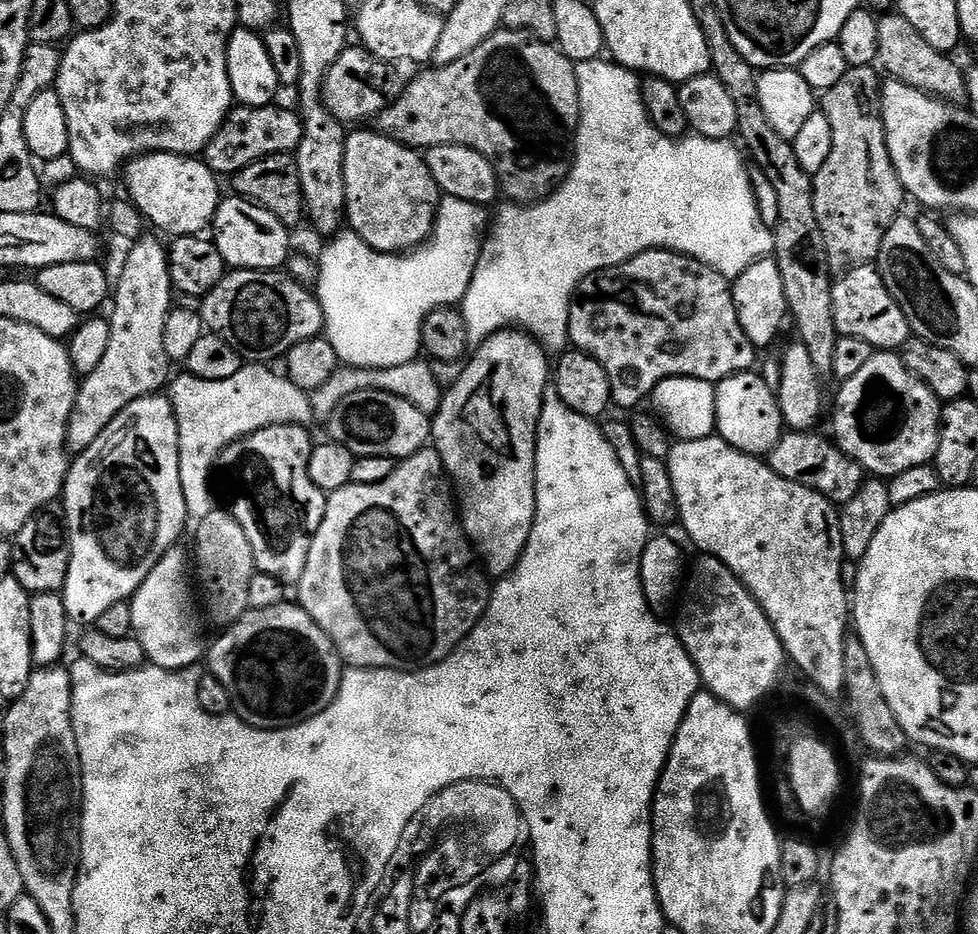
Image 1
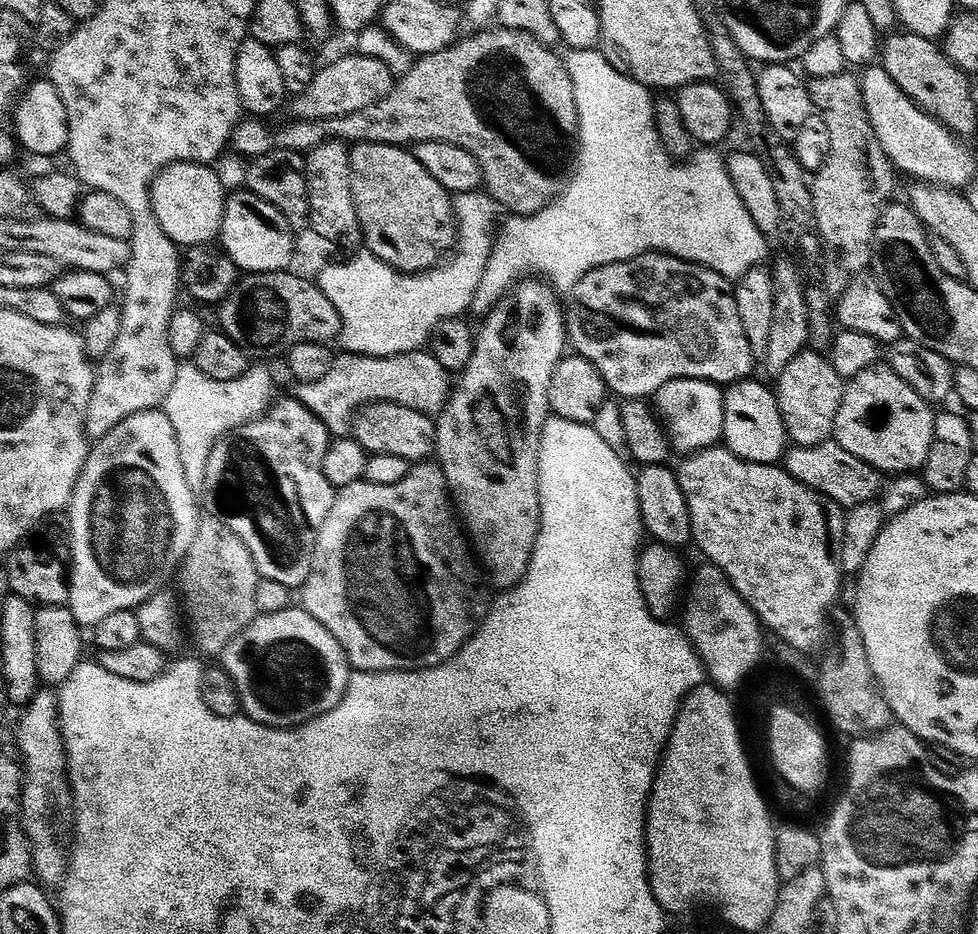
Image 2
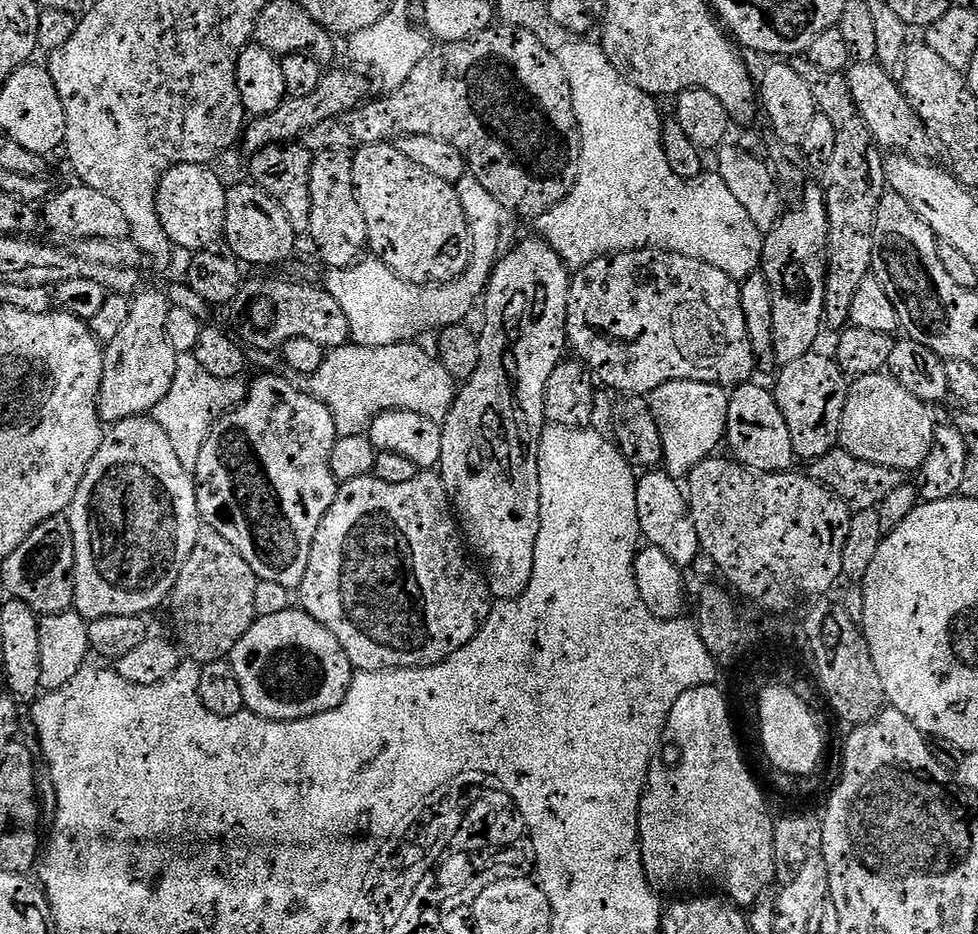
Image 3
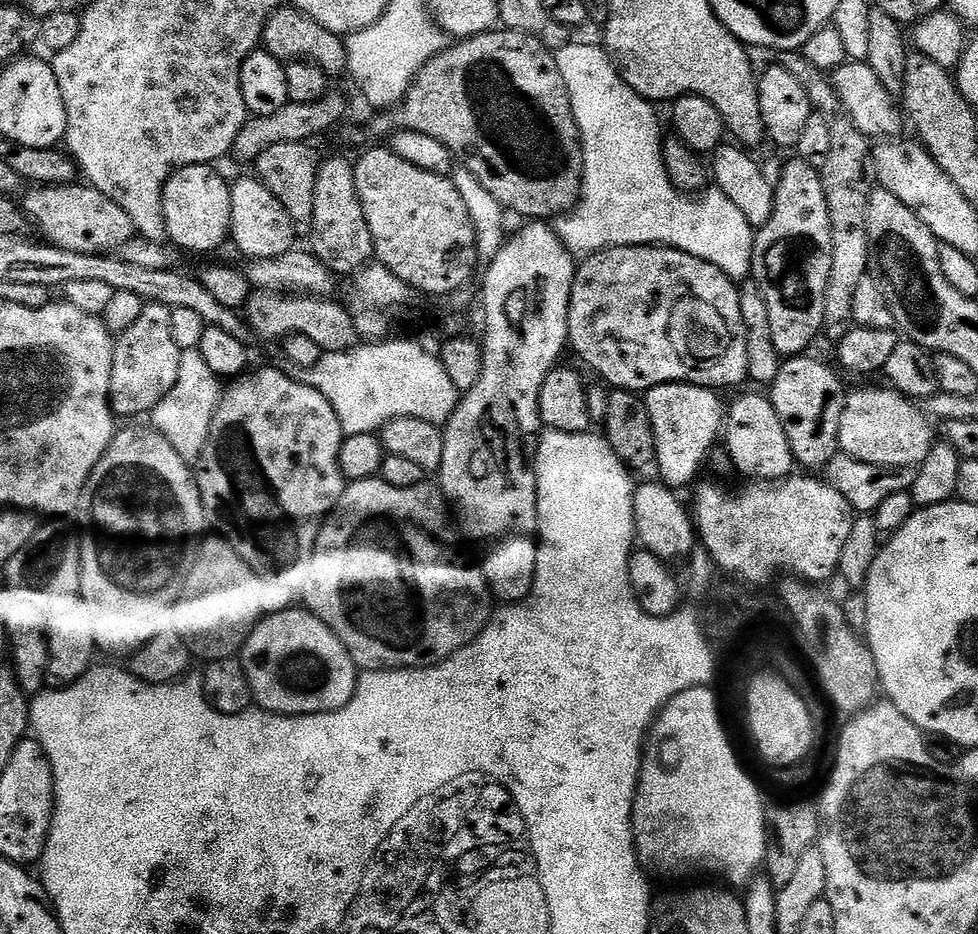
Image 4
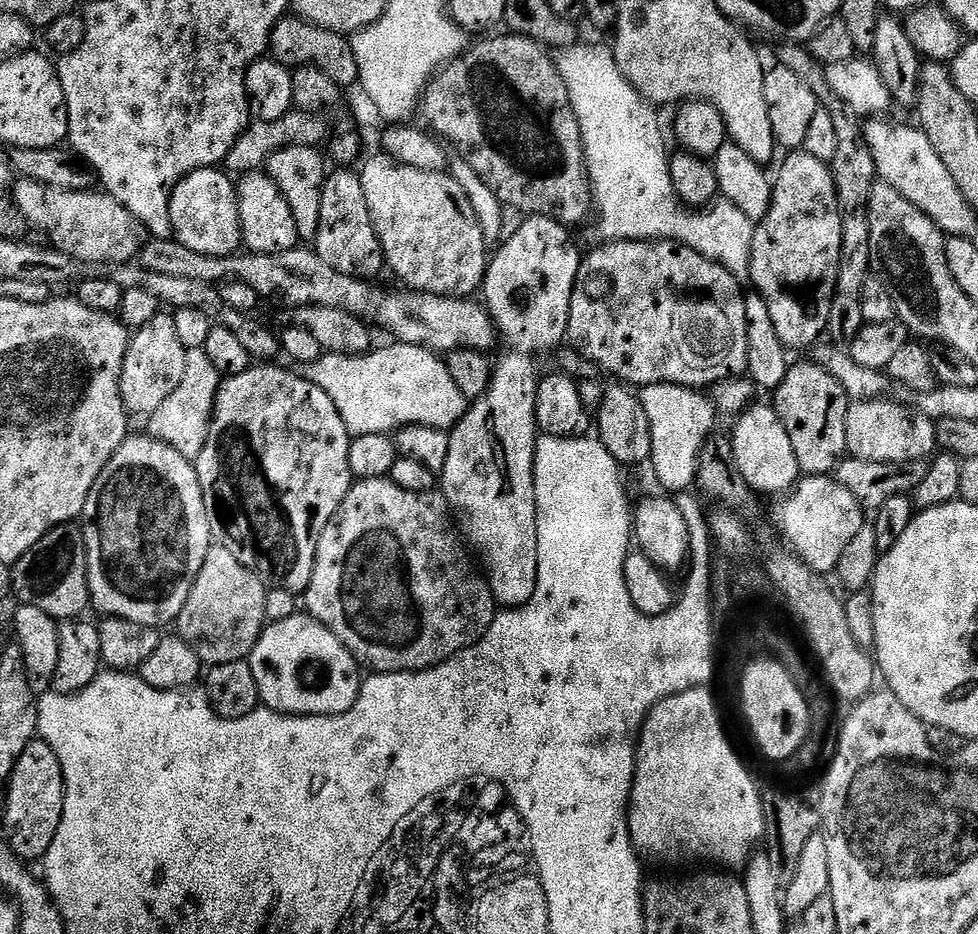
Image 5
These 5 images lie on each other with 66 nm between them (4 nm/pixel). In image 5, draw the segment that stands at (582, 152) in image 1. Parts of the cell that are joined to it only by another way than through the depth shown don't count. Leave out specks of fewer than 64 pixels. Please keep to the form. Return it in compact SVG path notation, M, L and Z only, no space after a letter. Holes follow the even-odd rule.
M577 42L571 44L569 48L563 49L555 57L556 70L562 82L568 91L568 100L572 103L572 110L574 118L580 127L580 140L584 143L584 159L588 170L588 179L590 181L590 196L594 201L594 212L600 215L600 225L597 226L596 232L604 242L615 242L618 240L647 240L649 242L679 242L685 248L693 248L698 254L702 254L706 258L710 258L714 262L718 262L726 270L730 270L730 274L734 274L737 278L744 278L748 276L749 266L749 250L752 248L752 229L754 227L753 221L746 218L746 214L742 214L740 210L733 204L727 202L713 202L699 210L689 210L680 203L676 192L673 190L672 179L670 178L670 170L668 169L668 161L670 159L669 153L664 153L664 132L660 129L660 120L656 117L657 109L653 107L648 101L643 100L641 96L636 93L634 86L630 86L630 82L618 70L616 60L612 56L612 49L607 43L605 44L583 44Z

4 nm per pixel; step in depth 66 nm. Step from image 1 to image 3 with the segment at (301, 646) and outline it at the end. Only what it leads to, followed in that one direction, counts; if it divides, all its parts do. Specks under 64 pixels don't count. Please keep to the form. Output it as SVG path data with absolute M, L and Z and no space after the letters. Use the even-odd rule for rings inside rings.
M287 610L256 618L230 655L238 686L242 686L245 709L267 720L301 720L334 710L346 698L354 675L350 658L346 658L338 638L334 638L326 626L322 626L307 612L295 611Z

